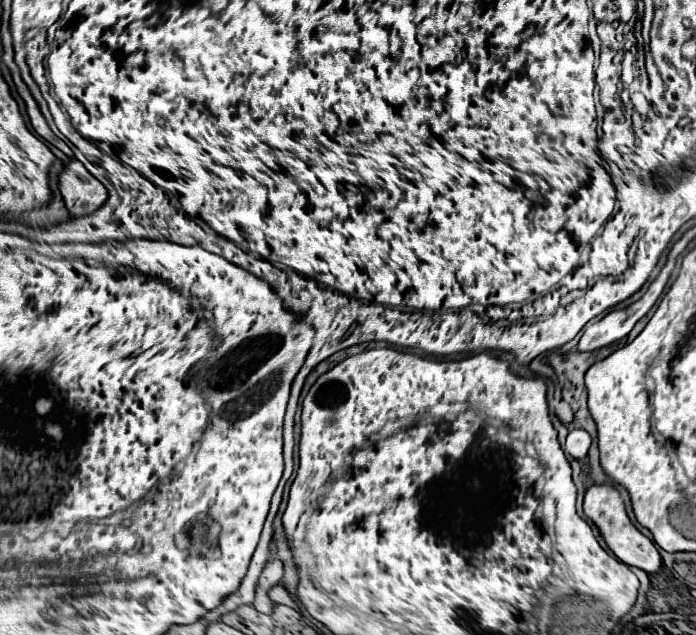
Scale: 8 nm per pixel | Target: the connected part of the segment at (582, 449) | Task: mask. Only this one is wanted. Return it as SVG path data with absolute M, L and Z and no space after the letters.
M573 429L567 435L567 443L565 443L565 451L575 457L575 459L585 459L591 447L591 435L583 429Z

